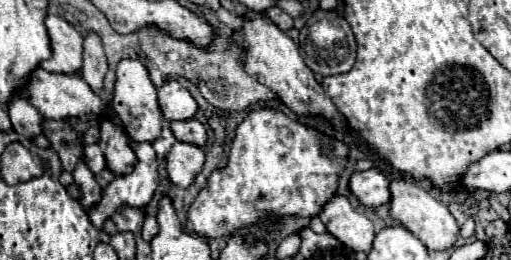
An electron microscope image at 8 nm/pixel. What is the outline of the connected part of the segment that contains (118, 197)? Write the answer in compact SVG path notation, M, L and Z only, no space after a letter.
M137 143L135 149L137 149L137 159L139 159L139 163L135 165L133 173L115 177L115 179L103 189L99 203L95 203L95 205L89 207L87 213L89 213L89 219L91 219L93 227L103 229L105 219L109 219L109 217L111 217L117 209L121 209L121 207L139 207L139 209L141 209L141 207L145 207L145 205L151 201L151 197L153 197L153 193L155 193L155 189L157 189L157 157L155 157L155 151L153 151L151 143Z

